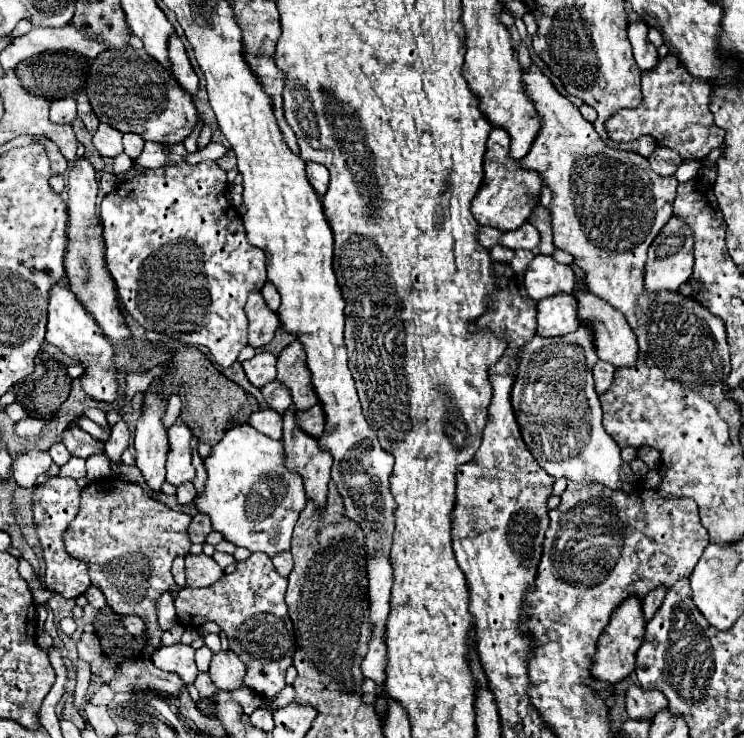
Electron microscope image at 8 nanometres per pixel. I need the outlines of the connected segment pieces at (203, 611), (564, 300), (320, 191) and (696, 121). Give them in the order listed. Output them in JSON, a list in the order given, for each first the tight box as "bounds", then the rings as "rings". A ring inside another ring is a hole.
[{"bounds":[174,552,296,702],"rings":[[[256,552],[256,554],[250,554],[248,560],[238,562],[236,572],[224,574],[220,580],[216,580],[216,584],[212,584],[208,588],[188,588],[186,586],[184,590],[178,592],[176,602],[174,602],[178,620],[186,628],[198,628],[204,622],[212,620],[226,632],[230,650],[246,664],[244,684],[248,688],[252,688],[264,702],[270,702],[286,686],[286,670],[292,666],[292,656],[296,652],[296,636],[294,636],[292,620],[288,616],[288,608],[284,602],[286,584],[288,584],[288,578],[278,574],[272,560],[268,556],[264,556],[264,552]]]},{"bounds":[538,294,580,336],"rings":[[[556,294],[538,302],[538,334],[564,336],[580,326],[578,300],[572,294]]]},{"bounds":[306,162,330,196],"rings":[[[308,162],[306,170],[308,170],[308,180],[312,182],[316,194],[324,196],[324,192],[328,190],[328,178],[330,178],[328,170],[322,164],[314,164],[314,162]]]},{"bounds":[606,52,724,160],"rings":[[[670,52],[666,58],[660,58],[654,70],[642,74],[642,106],[632,110],[622,108],[606,120],[608,138],[614,142],[632,142],[650,134],[660,146],[676,150],[684,160],[702,160],[712,148],[718,148],[724,142],[724,130],[716,128],[712,120],[710,94],[710,84],[692,78],[678,56]]]}]

